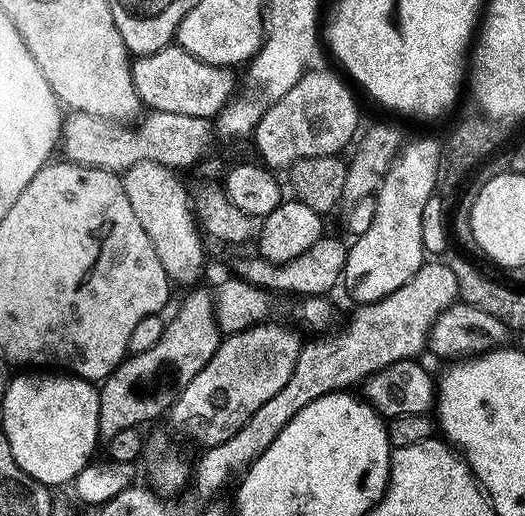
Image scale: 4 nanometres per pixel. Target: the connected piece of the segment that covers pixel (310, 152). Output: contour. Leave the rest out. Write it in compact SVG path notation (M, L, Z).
M308 70L295 86L290 88L280 99L275 100L261 116L252 139L261 157L259 159L270 169L289 169L293 164L305 157L324 157L341 155L342 151L357 137L360 127L360 110L348 88L349 83L335 70L322 70L319 73Z

